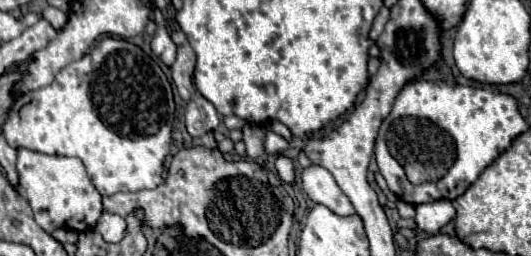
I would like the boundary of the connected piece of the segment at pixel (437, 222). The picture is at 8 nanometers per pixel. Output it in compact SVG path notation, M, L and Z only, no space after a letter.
M442 198L436 202L426 202L416 206L416 224L428 234L440 232L444 224L448 224L456 216L456 210L450 200Z

